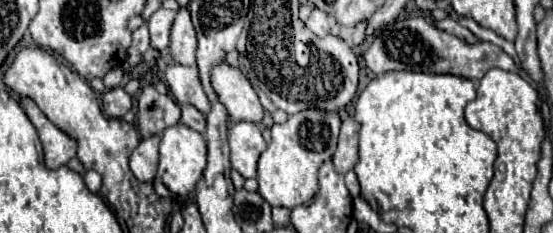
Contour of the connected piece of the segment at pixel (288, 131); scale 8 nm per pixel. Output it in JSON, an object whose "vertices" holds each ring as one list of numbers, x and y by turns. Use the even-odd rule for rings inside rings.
{"vertices":[[305,109,281,125,271,127,271,143,259,157,259,193,269,205,279,205,293,209,309,201,317,189,317,171,325,159,333,157,337,147,341,119,337,111,323,111,323,109]]}

